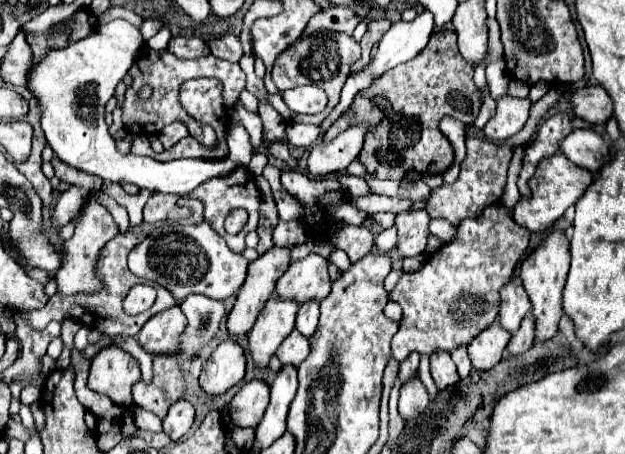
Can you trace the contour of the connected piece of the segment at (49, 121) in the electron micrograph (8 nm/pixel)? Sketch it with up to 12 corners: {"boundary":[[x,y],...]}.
{"boundary":[[126,19],[48,49],[26,89],[64,163],[188,195],[208,161],[122,155],[104,107],[144,39]]}

